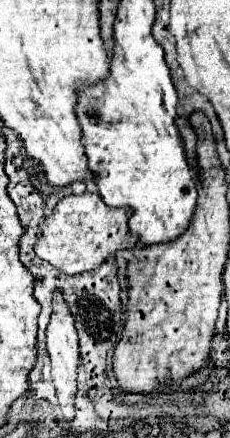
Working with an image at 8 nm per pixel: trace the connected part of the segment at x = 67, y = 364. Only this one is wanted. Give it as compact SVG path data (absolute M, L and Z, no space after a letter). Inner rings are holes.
M55 294L53 298L53 314L51 322L47 326L47 352L51 358L51 368L53 368L53 384L57 388L57 398L61 402L61 410L65 420L71 420L75 414L75 394L77 394L77 360L79 360L79 342L77 342L77 330L73 326L73 316L61 298L61 294Z

